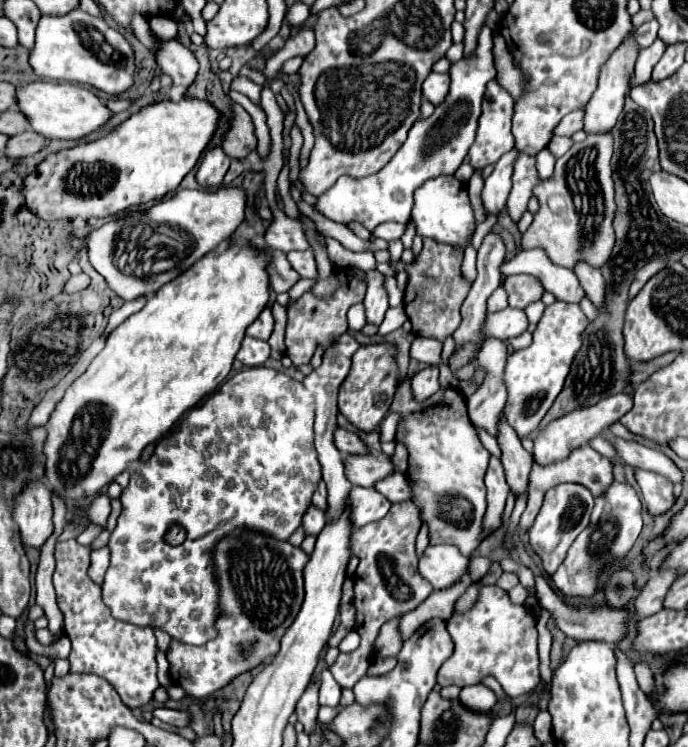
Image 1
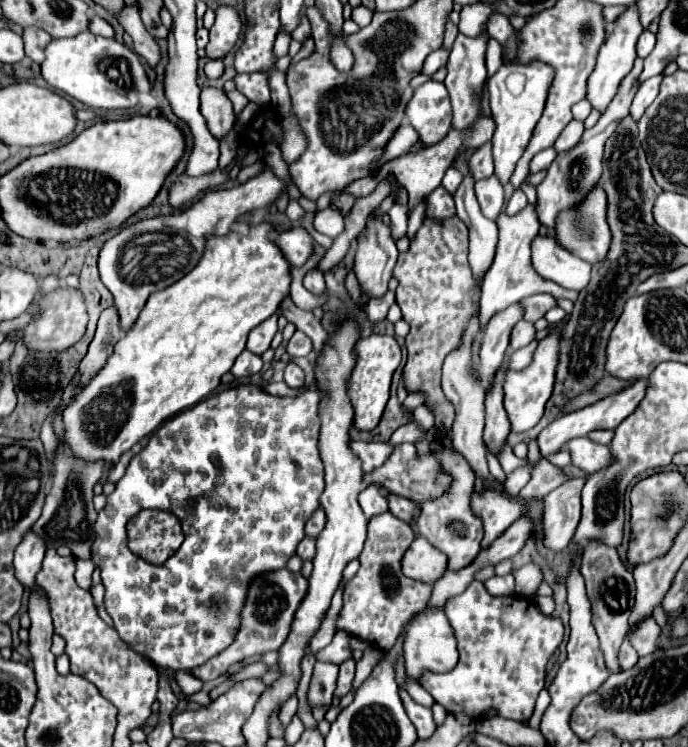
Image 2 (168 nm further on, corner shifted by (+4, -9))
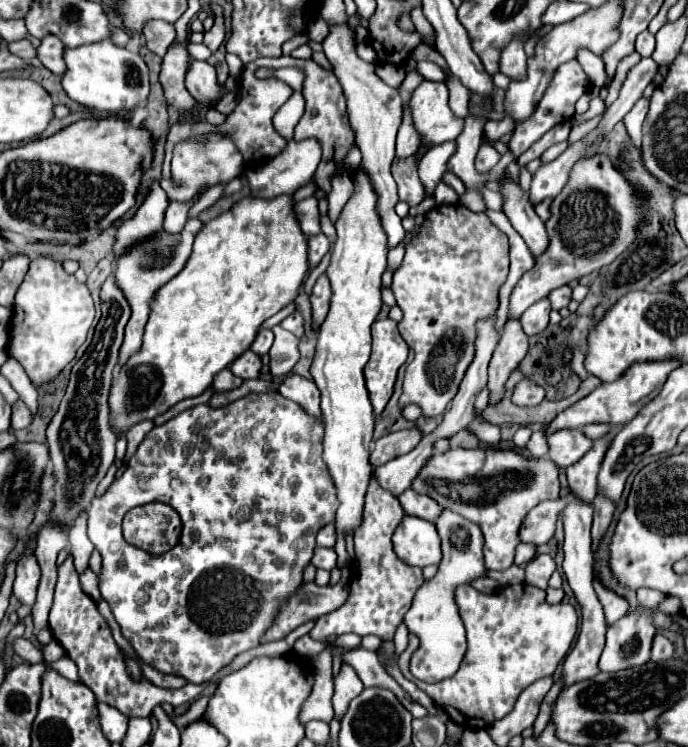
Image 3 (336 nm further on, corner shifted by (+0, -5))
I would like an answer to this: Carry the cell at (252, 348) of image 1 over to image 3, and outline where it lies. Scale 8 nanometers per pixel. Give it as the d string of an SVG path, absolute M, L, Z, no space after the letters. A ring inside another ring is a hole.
M247 350L245 354L241 354L241 358L237 358L237 362L233 362L231 372L243 380L247 378L257 378L261 372L261 356L257 356L253 350Z

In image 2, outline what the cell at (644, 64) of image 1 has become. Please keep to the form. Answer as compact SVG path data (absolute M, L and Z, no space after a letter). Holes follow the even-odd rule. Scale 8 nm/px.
M637 58L635 60L635 66L633 70L621 80L621 86L617 90L617 96L613 98L613 102L609 104L609 108L601 114L599 122L585 130L579 144L567 152L559 152L557 158L553 160L553 164L549 166L547 170L547 176L545 180L537 186L537 216L539 216L539 222L545 224L549 230L555 226L555 216L565 210L565 208L571 208L575 206L577 202L581 202L585 198L585 194L599 182L601 178L601 160L603 160L603 146L607 142L607 138L615 132L615 128L619 126L619 122L629 114L629 106L633 102L633 96L637 92L637 76L641 74L641 66L643 66L643 60Z

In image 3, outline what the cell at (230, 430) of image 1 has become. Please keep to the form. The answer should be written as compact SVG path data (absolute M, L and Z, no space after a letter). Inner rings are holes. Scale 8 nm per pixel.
M279 392L249 394L245 398L229 402L227 406L221 406L221 408L211 408L209 404L199 404L199 406L193 406L193 408L173 416L165 424L155 426L145 436L145 440L139 444L139 448L137 448L135 456L129 460L123 476L117 478L101 498L93 500L87 516L89 516L89 540L95 544L95 550L99 550L99 554L103 558L103 568L99 574L99 590L101 590L101 596L109 602L113 616L123 630L123 636L131 642L131 646L135 648L135 652L139 654L139 658L143 662L155 666L161 672L177 674L177 676L187 678L193 684L201 684L201 682L207 682L209 678L213 678L213 674L217 670L221 670L223 666L227 666L229 660L233 660L237 654L259 644L261 634L269 628L269 622L273 622L273 618L277 614L277 602L285 602L285 598L289 594L293 594L293 590L297 590L297 586L303 582L301 574L303 574L303 568L311 562L317 530L321 526L333 522L335 510L339 506L335 490L333 490L333 482L321 460L321 452L323 452L321 440L323 440L323 420L309 416L297 402L283 398ZM147 502L165 502L169 506L175 506L175 510L179 512L181 520L183 520L181 542L177 544L177 548L173 548L171 552L161 554L161 556L153 556L149 552L143 552L143 550L131 546L129 542L123 540L123 534L121 534L121 520L123 520L125 512L139 504L147 504Z

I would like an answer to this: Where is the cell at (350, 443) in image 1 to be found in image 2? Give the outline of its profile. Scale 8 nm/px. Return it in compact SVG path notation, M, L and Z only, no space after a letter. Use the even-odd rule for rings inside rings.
M353 442L353 452L363 462L363 472L369 474L375 468L383 466L383 462L391 456L393 444L389 442Z

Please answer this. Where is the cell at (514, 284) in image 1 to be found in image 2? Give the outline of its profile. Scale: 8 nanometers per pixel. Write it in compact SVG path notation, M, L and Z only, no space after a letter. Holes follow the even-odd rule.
M533 294L529 298L521 300L523 308L525 308L525 320L529 322L537 322L539 318L543 318L547 314L547 310L557 306L557 300L551 294Z

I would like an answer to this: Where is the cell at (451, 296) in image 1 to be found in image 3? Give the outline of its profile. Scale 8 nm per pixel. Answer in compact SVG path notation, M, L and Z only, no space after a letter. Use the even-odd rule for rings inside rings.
M435 206L425 214L425 220L407 244L401 268L393 274L393 294L397 306L403 310L399 334L415 352L413 362L405 370L403 394L399 406L419 404L425 416L445 414L449 402L455 398L463 374L473 360L475 322L487 318L497 308L497 290L505 282L509 272L509 240L507 236L487 218L487 214L473 214L465 206Z

